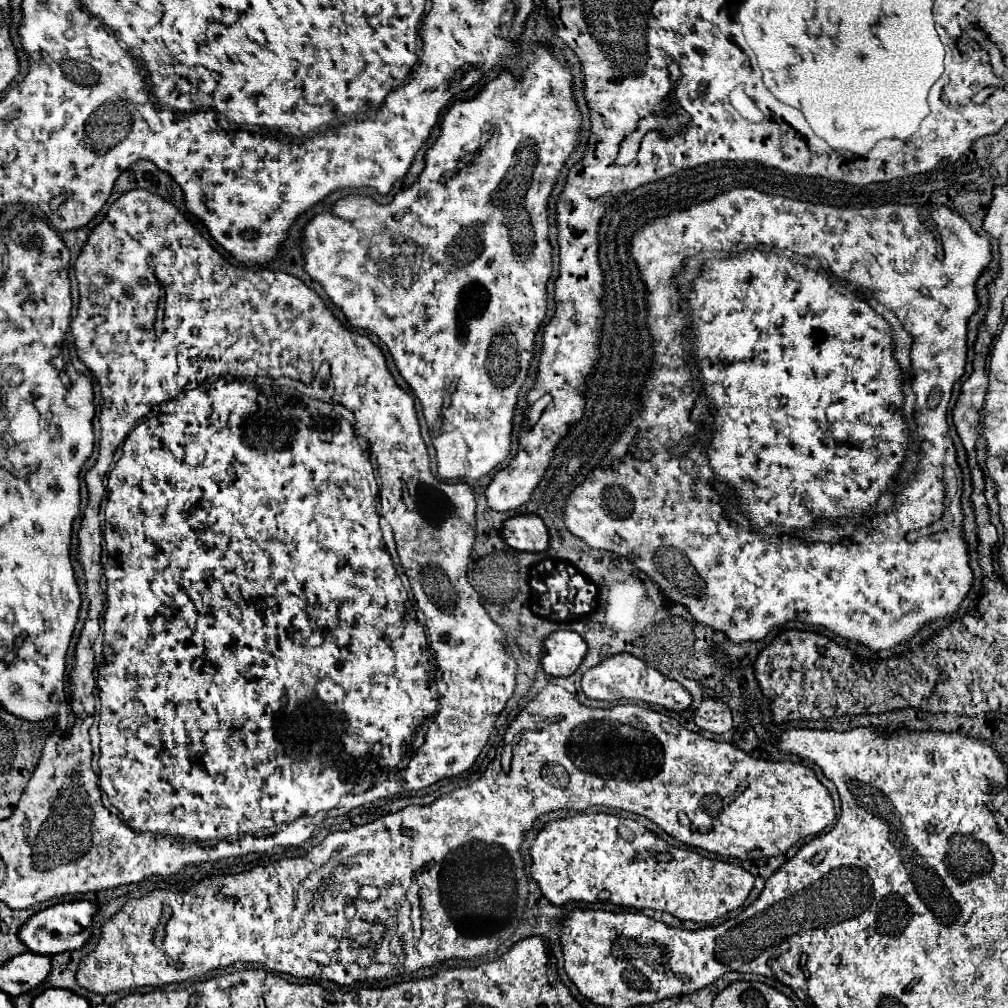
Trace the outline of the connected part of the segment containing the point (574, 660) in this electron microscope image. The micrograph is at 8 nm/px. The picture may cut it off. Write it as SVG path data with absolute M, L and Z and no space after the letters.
M554 631L542 643L544 653L540 665L544 673L554 677L572 675L586 655L584 639L574 631Z

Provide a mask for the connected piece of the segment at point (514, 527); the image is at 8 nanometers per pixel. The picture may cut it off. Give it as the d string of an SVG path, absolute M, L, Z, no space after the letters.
M516 515L504 521L500 537L516 551L544 551L548 549L548 531L538 515Z

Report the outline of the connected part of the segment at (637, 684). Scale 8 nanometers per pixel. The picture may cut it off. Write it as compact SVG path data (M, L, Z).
M618 653L614 657L606 657L596 667L588 669L582 675L582 691L590 699L602 699L602 701L616 701L616 699L628 699L628 701L644 701L650 705L660 705L670 711L684 711L690 707L690 693L676 681L664 677L656 669L648 667L644 661L636 659L628 653Z

